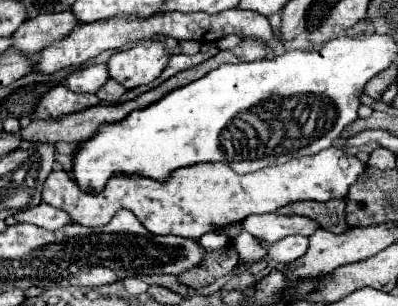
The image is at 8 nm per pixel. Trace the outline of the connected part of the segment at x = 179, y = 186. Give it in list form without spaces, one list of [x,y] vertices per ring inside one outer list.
[[[329,147],[315,155],[291,159],[289,163],[271,165],[247,175],[235,173],[225,163],[199,163],[175,171],[165,183],[143,177],[113,177],[97,195],[83,193],[70,175],[61,170],[49,175],[41,197],[51,207],[73,215],[73,223],[85,227],[101,227],[113,219],[117,209],[129,209],[153,235],[179,235],[199,241],[209,229],[223,229],[253,213],[275,213],[279,207],[293,201],[341,199],[363,169],[365,165],[355,155],[349,155],[339,147]]]

